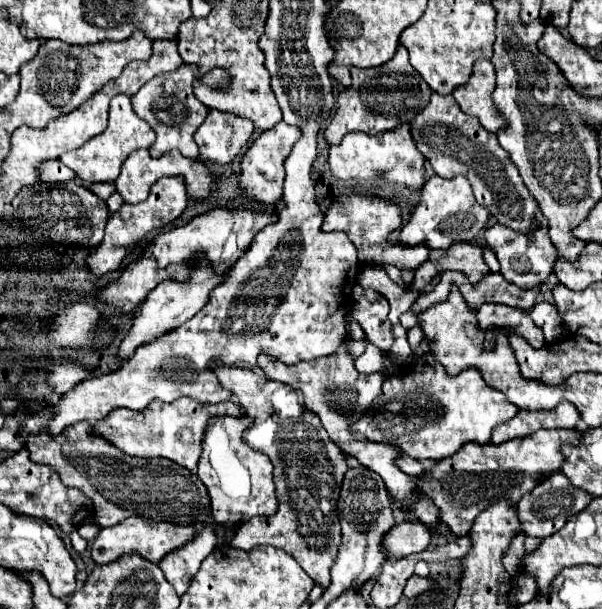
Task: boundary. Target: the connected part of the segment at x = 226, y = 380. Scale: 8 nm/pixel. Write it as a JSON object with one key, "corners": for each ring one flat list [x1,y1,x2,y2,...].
{"corners":[[215,359,207,365,219,379,219,383,233,391,241,405,247,409,247,417,253,419,253,425,245,431,243,441,251,447,257,449,261,453,265,453,271,463,273,463,273,481,275,481,275,493,277,493,277,511,275,515,269,517,253,517,251,521,245,521,243,525,239,525,237,535,231,539,231,547,235,549,253,549,255,545,271,545,277,549,283,549,285,553,289,553,299,565,301,569,313,577,313,581,321,587,329,585,329,569,335,561,337,555,337,547,341,543,341,525,339,525,339,517,337,517,337,497,339,497,339,485,347,473,347,463,345,457,341,453,341,449,329,439,327,431,323,429,319,417,315,417,315,413,311,413,305,405,303,405,303,393,295,393,295,389,267,379,261,373,255,373,253,369,245,369,241,365,225,365,223,361]]}

